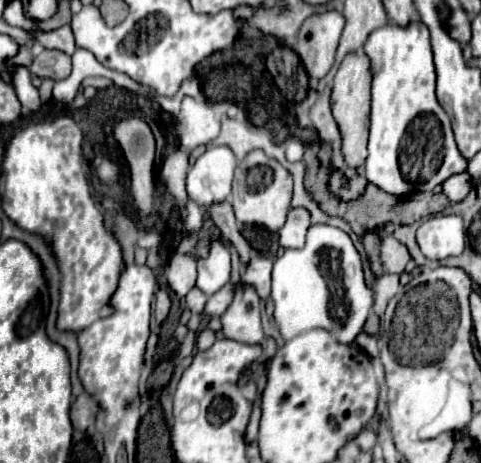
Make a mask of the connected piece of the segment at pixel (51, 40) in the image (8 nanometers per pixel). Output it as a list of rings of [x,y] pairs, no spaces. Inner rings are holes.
[[[61,26],[57,30],[51,30],[51,32],[45,32],[45,30],[29,30],[31,38],[35,42],[39,42],[41,46],[45,48],[57,48],[65,54],[73,54],[75,52],[75,40],[73,40],[73,32],[71,32],[71,26]]]

